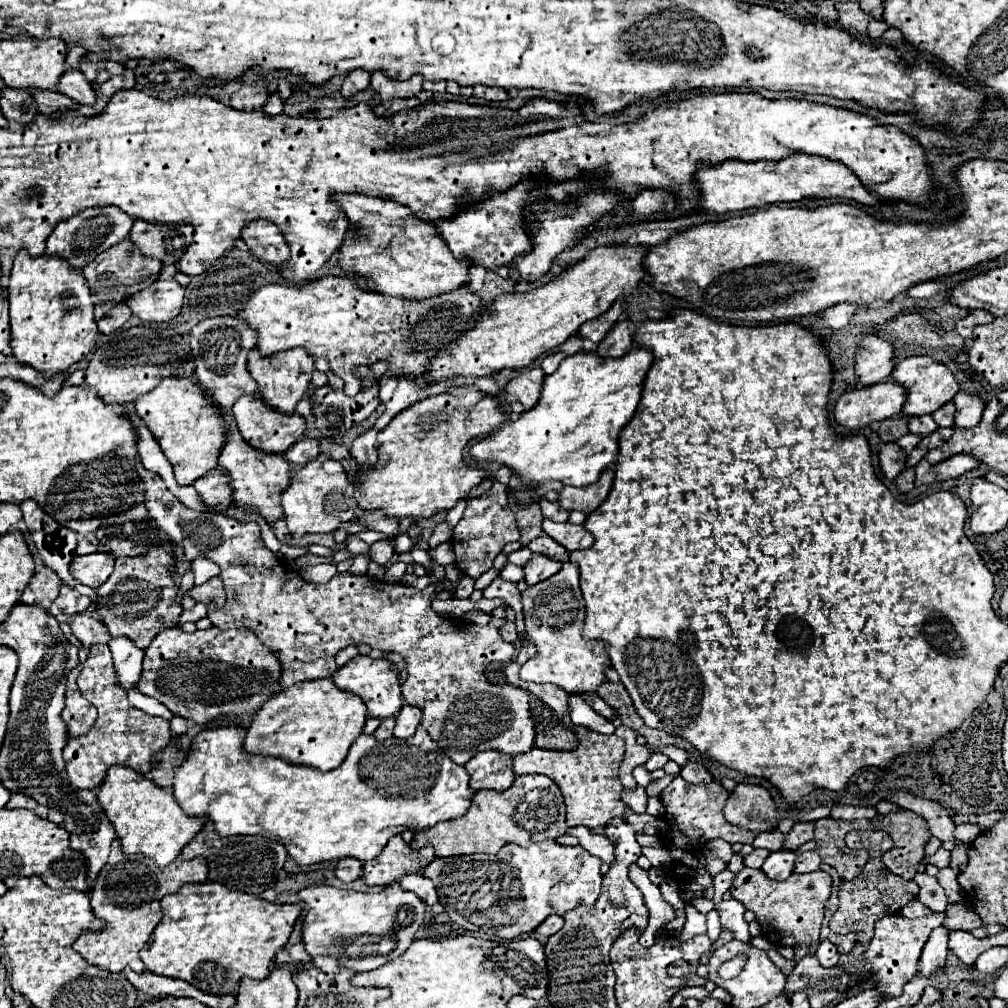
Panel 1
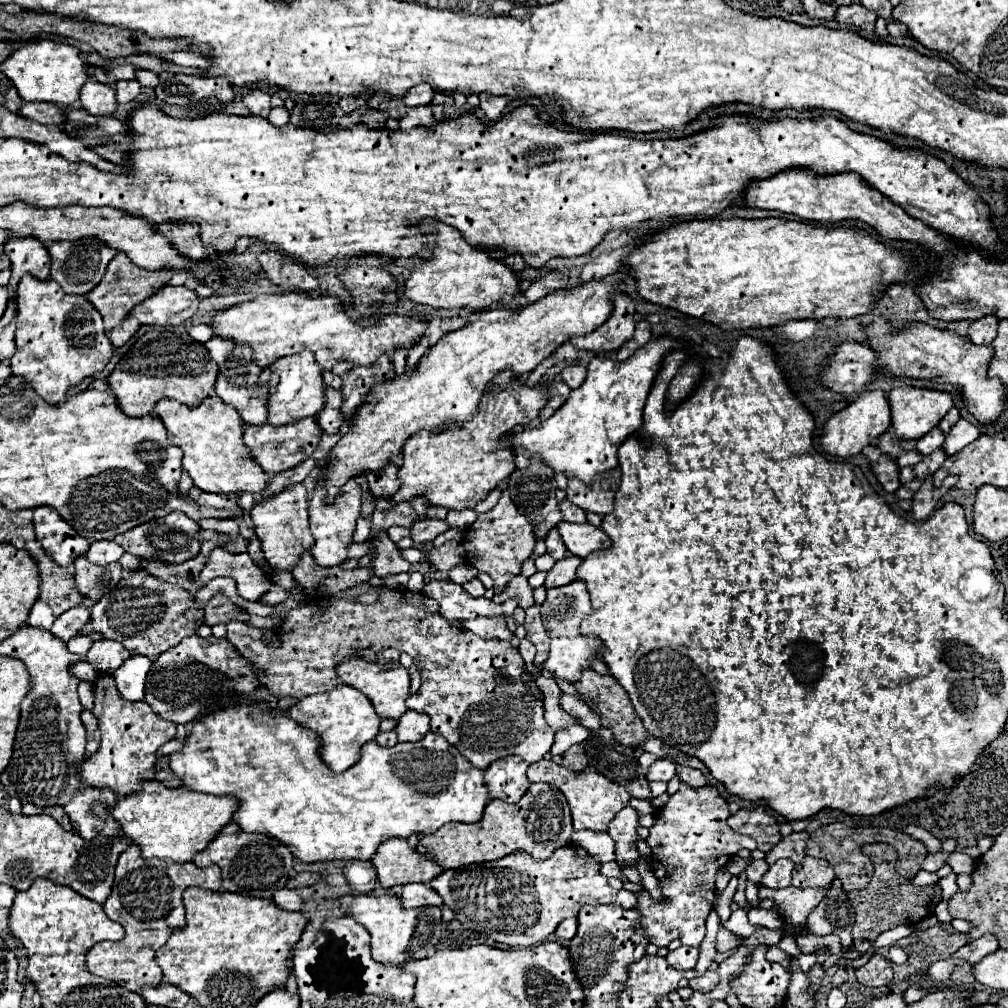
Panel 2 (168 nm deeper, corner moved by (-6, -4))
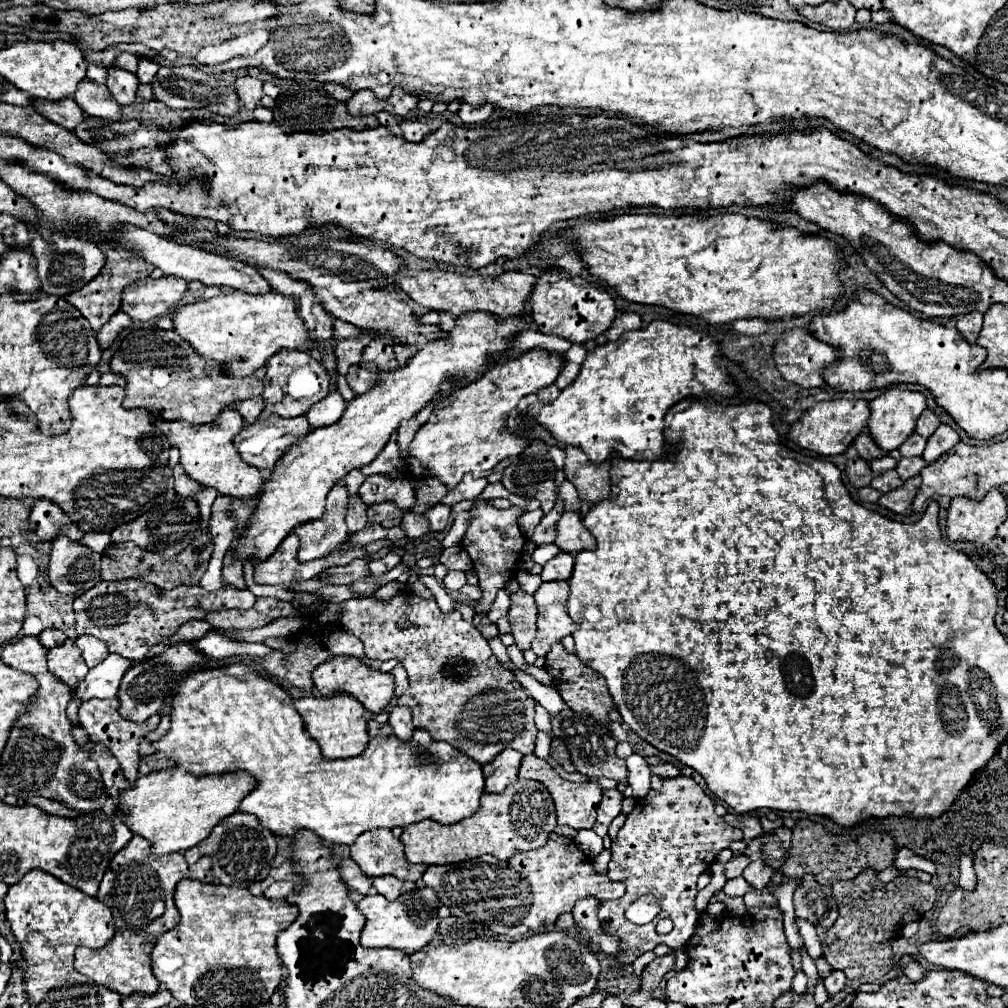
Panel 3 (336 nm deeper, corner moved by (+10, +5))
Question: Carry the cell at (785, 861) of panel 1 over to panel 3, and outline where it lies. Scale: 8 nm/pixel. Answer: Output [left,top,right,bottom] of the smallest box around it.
[742,861,774,889]

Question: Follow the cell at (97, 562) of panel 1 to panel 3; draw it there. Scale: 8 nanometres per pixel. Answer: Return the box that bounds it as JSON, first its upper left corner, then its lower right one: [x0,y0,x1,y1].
[48,535,100,595]

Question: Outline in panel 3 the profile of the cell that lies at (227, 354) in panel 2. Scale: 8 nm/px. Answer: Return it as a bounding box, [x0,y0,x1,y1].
[234,397,264,423]

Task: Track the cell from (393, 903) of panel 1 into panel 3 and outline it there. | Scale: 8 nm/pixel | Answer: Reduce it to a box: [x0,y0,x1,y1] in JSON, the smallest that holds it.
[356,887,438,953]

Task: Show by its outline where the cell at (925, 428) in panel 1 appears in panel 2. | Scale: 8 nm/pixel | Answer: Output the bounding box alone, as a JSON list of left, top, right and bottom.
[916,428,944,456]

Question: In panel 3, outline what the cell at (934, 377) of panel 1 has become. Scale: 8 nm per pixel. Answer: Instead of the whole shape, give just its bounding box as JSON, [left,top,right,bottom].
[868,385,926,451]

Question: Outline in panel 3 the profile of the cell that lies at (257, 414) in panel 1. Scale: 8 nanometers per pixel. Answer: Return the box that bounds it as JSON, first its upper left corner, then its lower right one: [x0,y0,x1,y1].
[234,415,310,469]

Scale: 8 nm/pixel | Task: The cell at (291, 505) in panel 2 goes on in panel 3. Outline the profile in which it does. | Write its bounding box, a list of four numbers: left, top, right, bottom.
[254,531,324,585]

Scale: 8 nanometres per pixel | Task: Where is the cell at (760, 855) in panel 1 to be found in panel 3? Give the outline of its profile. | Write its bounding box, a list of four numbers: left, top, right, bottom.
[726,855,750,879]

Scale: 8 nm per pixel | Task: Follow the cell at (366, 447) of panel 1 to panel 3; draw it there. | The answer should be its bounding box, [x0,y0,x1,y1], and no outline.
[358,473,414,509]

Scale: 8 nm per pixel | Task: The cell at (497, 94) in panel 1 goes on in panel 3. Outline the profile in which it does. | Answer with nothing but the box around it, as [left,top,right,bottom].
[458,101,494,125]

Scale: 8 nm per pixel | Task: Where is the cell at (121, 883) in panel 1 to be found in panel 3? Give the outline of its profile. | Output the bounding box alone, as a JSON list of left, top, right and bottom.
[76,835,214,995]

